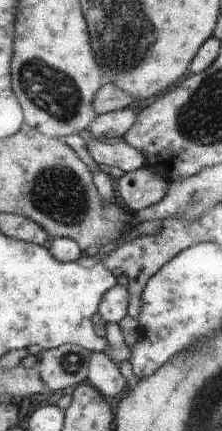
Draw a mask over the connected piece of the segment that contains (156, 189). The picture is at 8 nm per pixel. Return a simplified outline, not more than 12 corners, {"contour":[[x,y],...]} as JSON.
{"contour":[[139,168],[114,180],[132,213],[155,205],[169,182]]}

